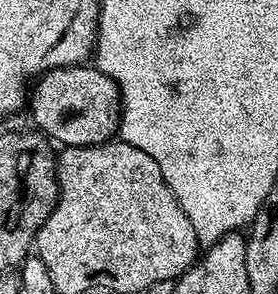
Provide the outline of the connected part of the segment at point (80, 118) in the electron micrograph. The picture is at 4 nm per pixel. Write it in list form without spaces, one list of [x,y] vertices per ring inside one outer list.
[[[96,65],[64,66],[48,70],[32,83],[31,93],[27,98],[27,110],[33,113],[33,122],[38,126],[34,127],[54,143],[61,142],[62,147],[98,146],[110,141],[118,133],[121,125],[121,93],[111,76],[98,70]]]

